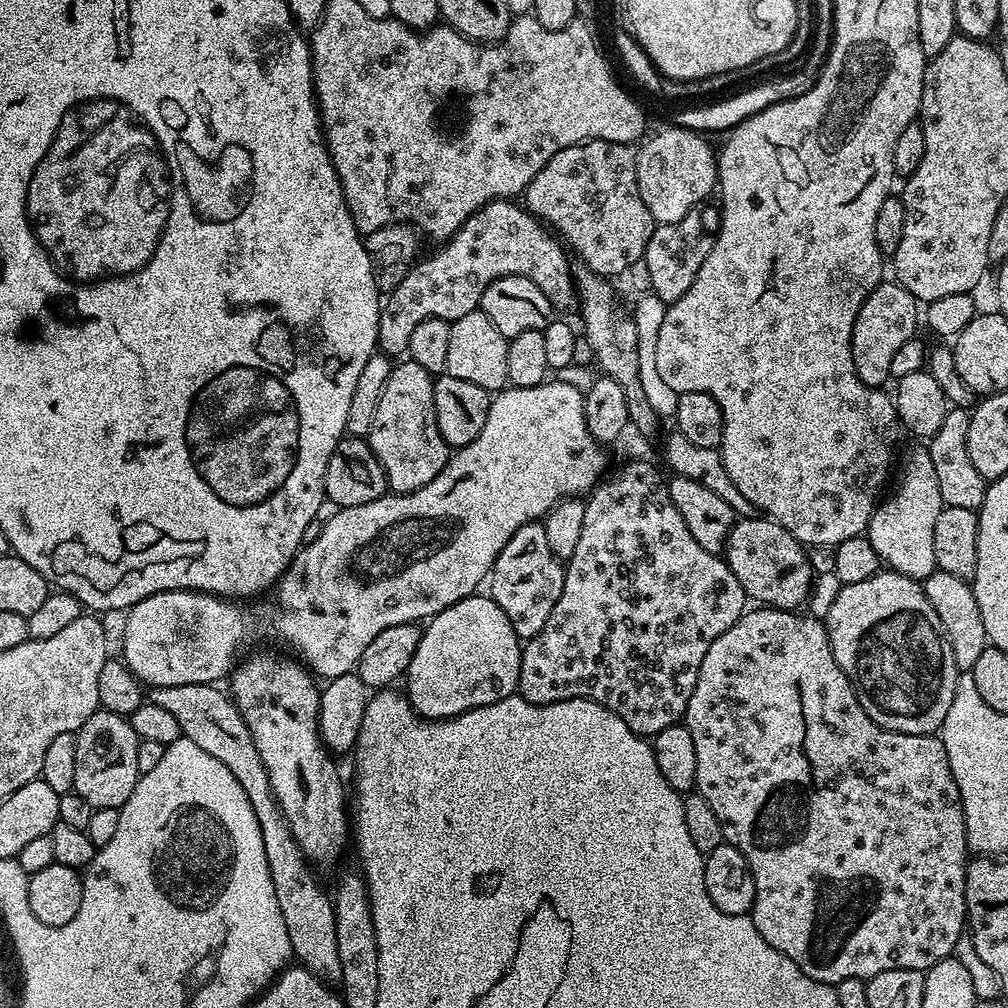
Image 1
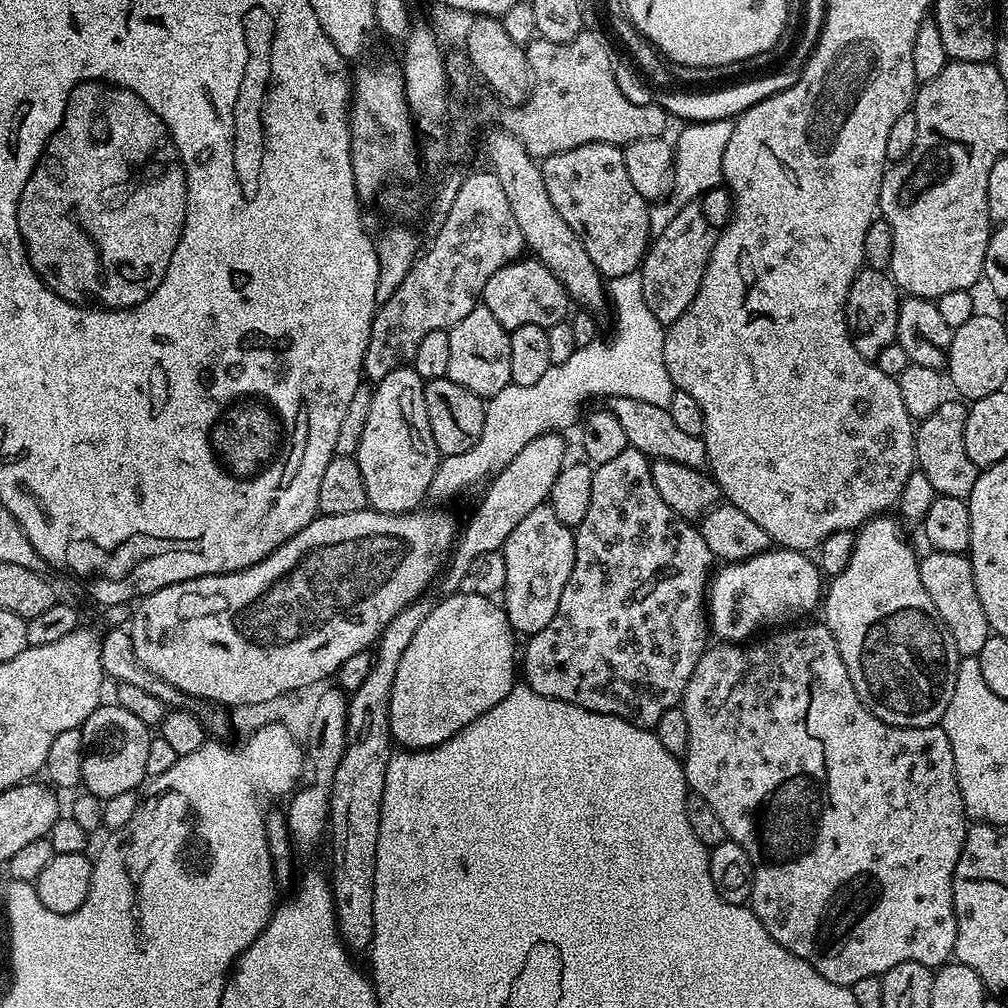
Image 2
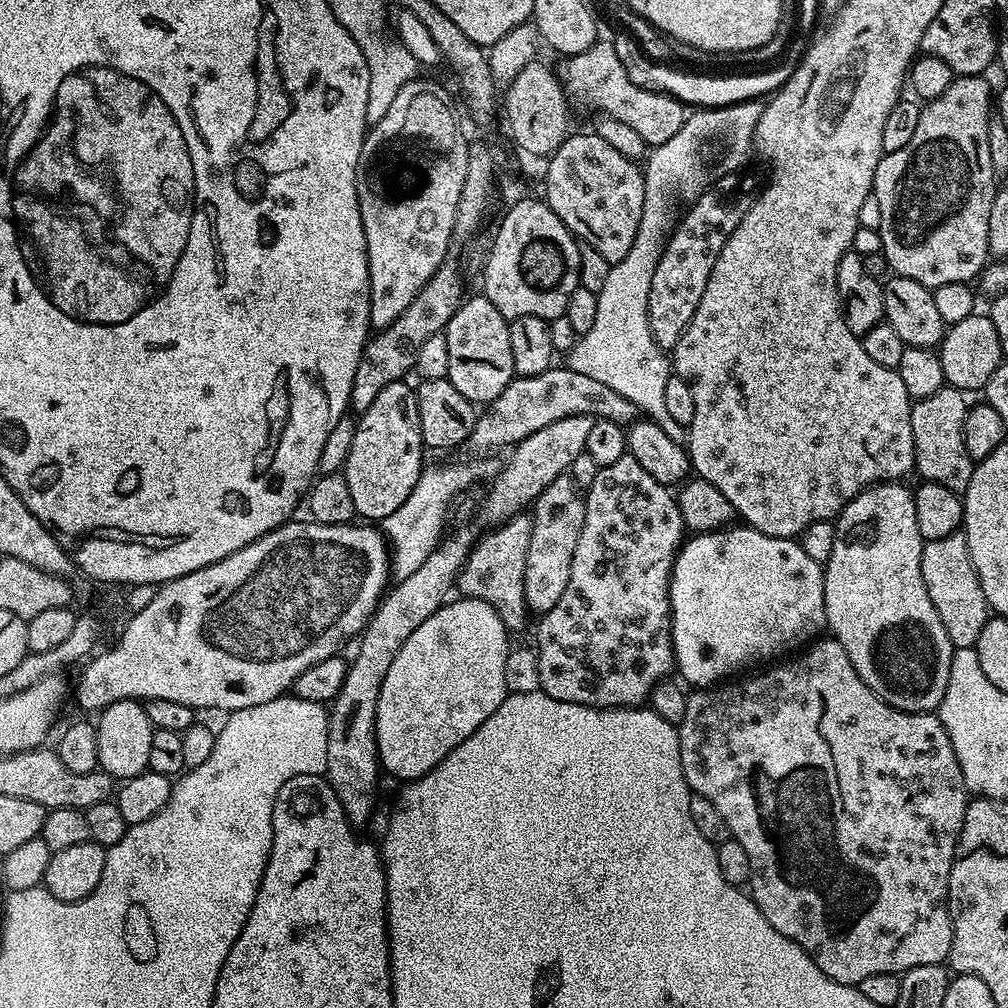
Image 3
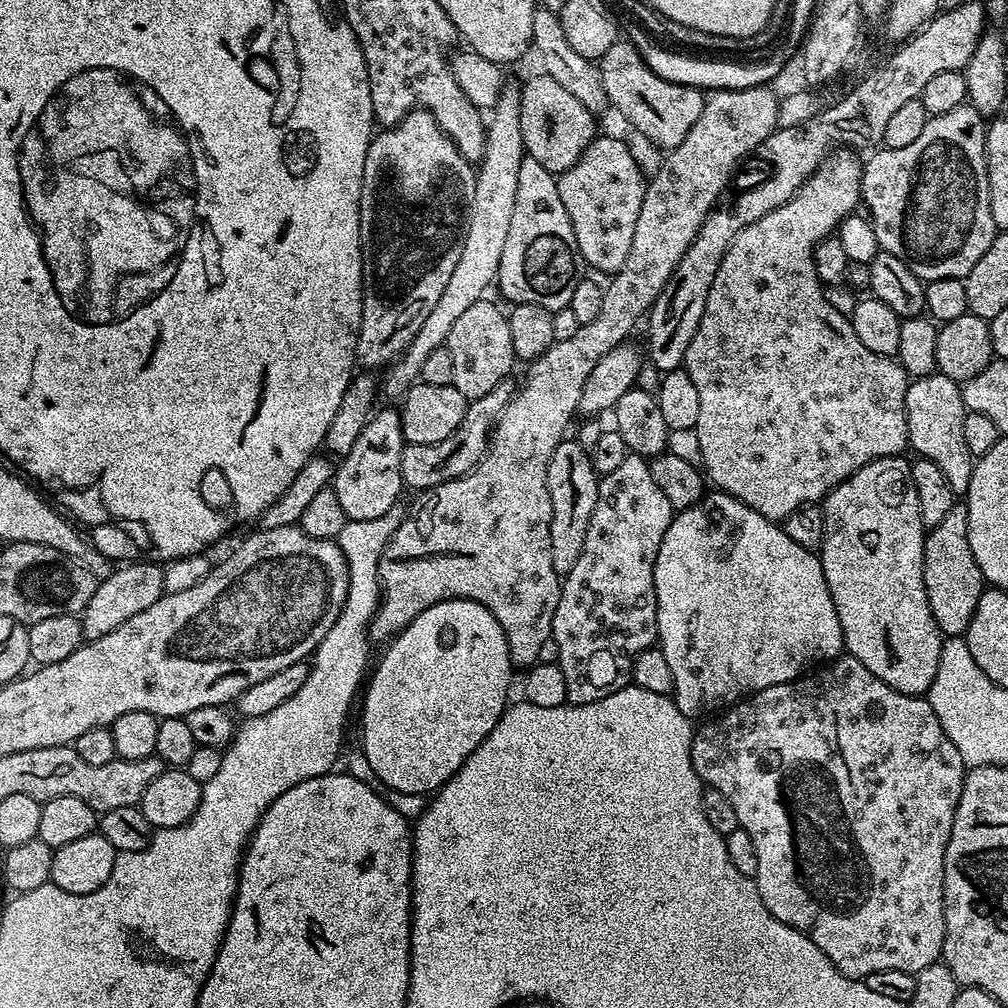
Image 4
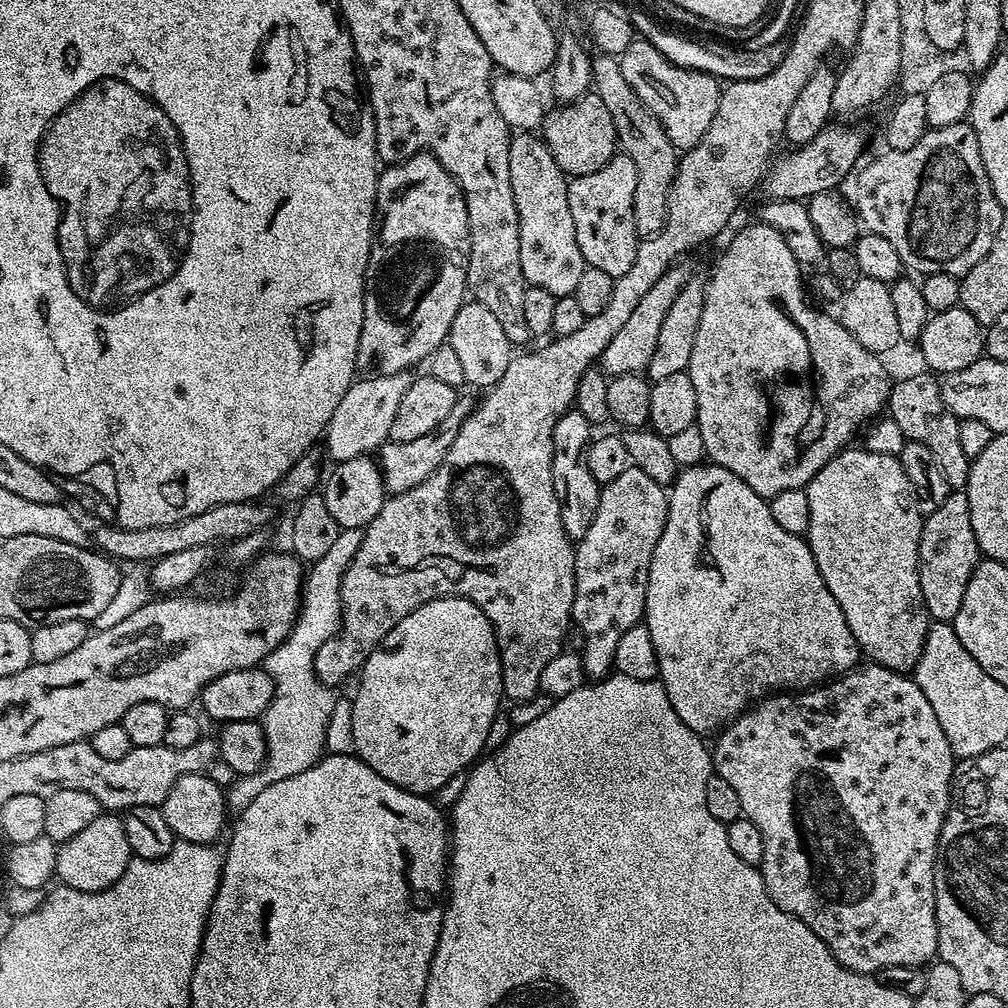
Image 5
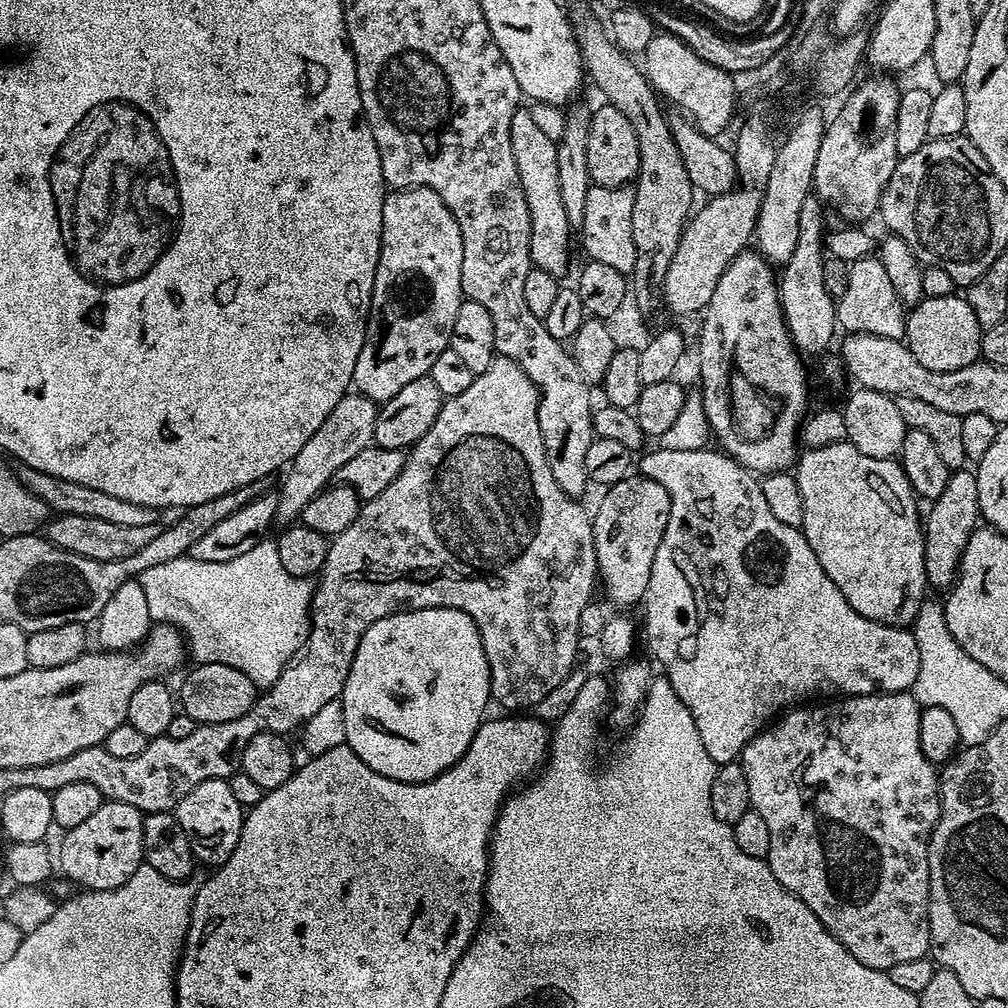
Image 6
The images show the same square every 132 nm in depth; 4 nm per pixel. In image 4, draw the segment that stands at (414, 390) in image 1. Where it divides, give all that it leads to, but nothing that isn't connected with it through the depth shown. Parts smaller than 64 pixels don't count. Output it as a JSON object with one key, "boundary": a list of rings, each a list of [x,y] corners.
{"boundary":[[[395,407],[384,408],[369,419],[368,425],[358,434],[350,454],[335,465],[331,488],[338,494],[338,503],[350,520],[378,518],[386,510],[397,507],[396,500],[404,488],[402,478],[402,450],[404,435],[400,413]]]}

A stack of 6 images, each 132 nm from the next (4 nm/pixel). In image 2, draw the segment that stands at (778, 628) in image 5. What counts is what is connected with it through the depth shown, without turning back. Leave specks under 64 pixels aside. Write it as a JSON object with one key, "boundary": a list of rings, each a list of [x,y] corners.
{"boundary":[[[776,546],[745,560],[725,563],[724,569],[711,577],[706,593],[711,635],[720,642],[744,642],[765,630],[799,621],[804,618],[799,616],[815,608],[817,611],[822,600],[822,573],[817,561],[808,559],[812,558],[805,553]]]}

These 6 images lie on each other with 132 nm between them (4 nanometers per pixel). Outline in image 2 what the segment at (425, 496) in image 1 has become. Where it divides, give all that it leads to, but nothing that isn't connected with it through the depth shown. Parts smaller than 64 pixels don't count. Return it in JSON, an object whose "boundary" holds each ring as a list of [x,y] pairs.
{"boundary":[[[366,507],[358,510],[354,514],[334,514],[333,516],[317,515],[315,520],[294,538],[282,542],[274,554],[262,558],[249,568],[243,568],[237,572],[219,572],[209,576],[199,576],[190,578],[186,582],[171,584],[165,588],[160,588],[152,592],[149,596],[143,597],[135,605],[131,613],[130,631],[132,641],[134,642],[134,654],[142,658],[142,666],[146,670],[154,670],[158,678],[166,678],[170,686],[182,690],[185,697],[192,698],[198,696],[206,700],[213,700],[216,704],[226,704],[233,706],[240,703],[265,702],[270,698],[290,690],[297,690],[298,686],[309,685],[310,682],[317,680],[327,681],[335,677],[337,670],[353,654],[367,652],[380,639],[382,630],[408,604],[413,604],[415,600],[421,599],[428,587],[433,587],[434,581],[441,575],[446,561],[458,539],[458,524],[448,512],[424,512],[417,510],[415,512],[403,512],[402,514],[386,514],[385,512],[374,512],[371,508]]]}

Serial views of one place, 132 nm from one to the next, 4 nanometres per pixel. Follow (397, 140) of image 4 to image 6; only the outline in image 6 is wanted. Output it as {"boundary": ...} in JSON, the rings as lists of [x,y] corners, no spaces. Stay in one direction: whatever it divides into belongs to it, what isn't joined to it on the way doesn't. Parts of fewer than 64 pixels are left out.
{"boundary":[[[423,186],[397,188],[389,191],[382,202],[380,261],[374,274],[372,311],[368,317],[368,329],[366,330],[366,338],[362,346],[362,354],[358,354],[358,362],[354,362],[352,383],[355,391],[372,401],[383,402],[394,398],[394,394],[398,394],[398,390],[402,390],[402,386],[407,386],[408,383],[414,382],[414,378],[422,378],[429,375],[434,366],[434,358],[438,358],[438,354],[442,354],[442,350],[449,348],[452,343],[454,318],[458,318],[458,306],[463,299],[465,299],[465,294],[462,290],[462,230],[458,230],[458,222],[454,222],[454,214],[450,214],[446,202],[442,202],[442,198],[438,198],[438,194],[434,194],[434,190]]]}

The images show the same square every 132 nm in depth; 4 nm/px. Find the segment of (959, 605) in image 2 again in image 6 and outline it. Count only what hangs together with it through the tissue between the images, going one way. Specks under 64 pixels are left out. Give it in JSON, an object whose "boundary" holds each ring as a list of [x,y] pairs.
{"boundary":[[[956,470],[949,475],[946,490],[931,501],[932,508],[922,520],[924,529],[924,565],[929,589],[947,590],[956,583],[956,573],[960,570],[960,559],[978,527],[980,507],[978,506],[978,482],[972,470]]]}

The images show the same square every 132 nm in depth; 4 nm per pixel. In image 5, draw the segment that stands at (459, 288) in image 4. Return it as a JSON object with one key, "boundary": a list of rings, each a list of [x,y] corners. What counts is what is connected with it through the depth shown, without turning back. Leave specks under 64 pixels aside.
{"boundary":[[[407,371],[392,375],[370,374],[354,380],[351,388],[342,396],[341,402],[338,402],[338,407],[328,423],[324,435],[327,457],[337,464],[349,461],[350,458],[369,455],[387,443],[395,412],[413,379],[413,373]]]}

